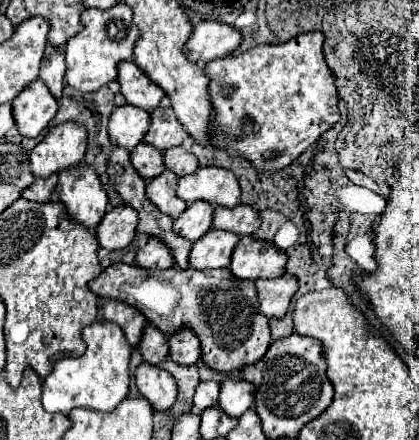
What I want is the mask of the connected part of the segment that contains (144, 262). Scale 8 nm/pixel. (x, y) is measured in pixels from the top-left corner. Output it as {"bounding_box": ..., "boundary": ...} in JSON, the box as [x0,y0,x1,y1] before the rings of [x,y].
{"bounding_box":[134,238,172,270],"boundary":[[[150,238],[148,244],[136,252],[134,264],[140,268],[156,268],[156,270],[166,270],[172,266],[170,262],[170,250],[166,250],[166,246],[162,246],[162,242],[158,242],[158,238]]]}

